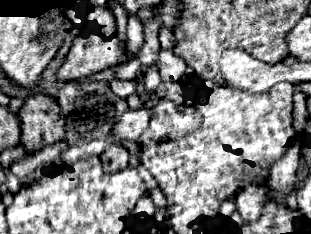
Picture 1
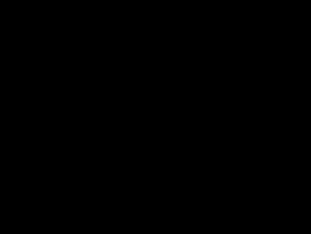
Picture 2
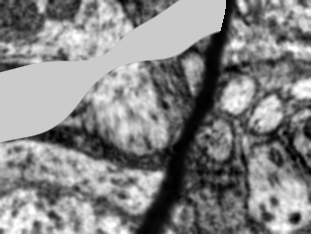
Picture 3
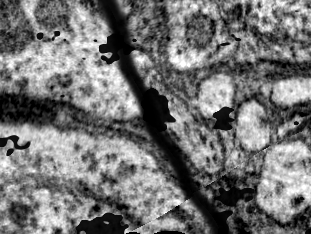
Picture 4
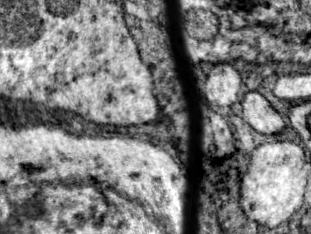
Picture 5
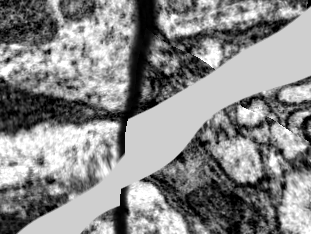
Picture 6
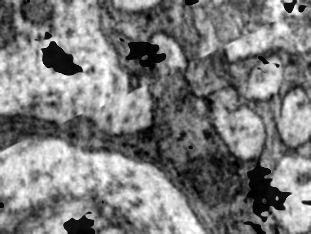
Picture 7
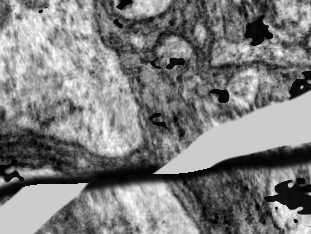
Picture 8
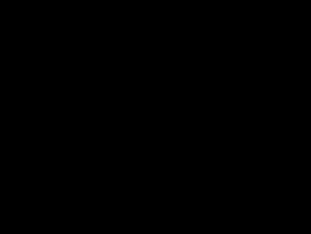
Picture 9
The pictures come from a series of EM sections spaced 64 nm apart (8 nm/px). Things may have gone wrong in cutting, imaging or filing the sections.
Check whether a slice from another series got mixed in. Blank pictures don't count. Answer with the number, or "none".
1

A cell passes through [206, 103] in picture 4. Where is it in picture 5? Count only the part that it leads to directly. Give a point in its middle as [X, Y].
[223, 85]

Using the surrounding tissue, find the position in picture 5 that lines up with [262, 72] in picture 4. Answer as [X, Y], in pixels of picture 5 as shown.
[268, 68]

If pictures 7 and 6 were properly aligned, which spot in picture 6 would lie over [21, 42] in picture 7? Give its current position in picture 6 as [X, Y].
[58, 36]

